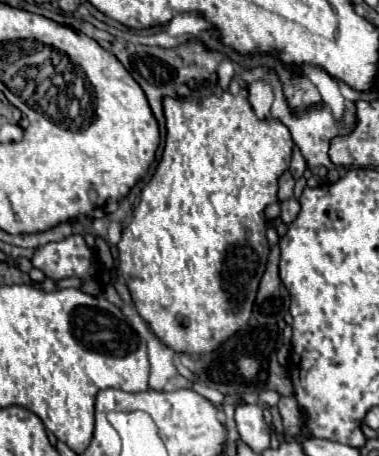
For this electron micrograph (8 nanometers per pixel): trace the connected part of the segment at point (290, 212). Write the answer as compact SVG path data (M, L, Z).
M291 198L291 200L283 200L281 202L281 220L285 224L291 224L295 220L295 216L299 214L301 206L299 206L299 200L297 198Z

